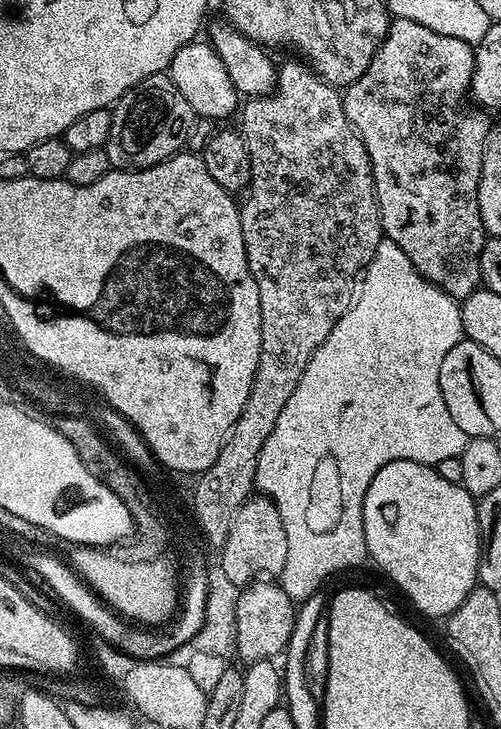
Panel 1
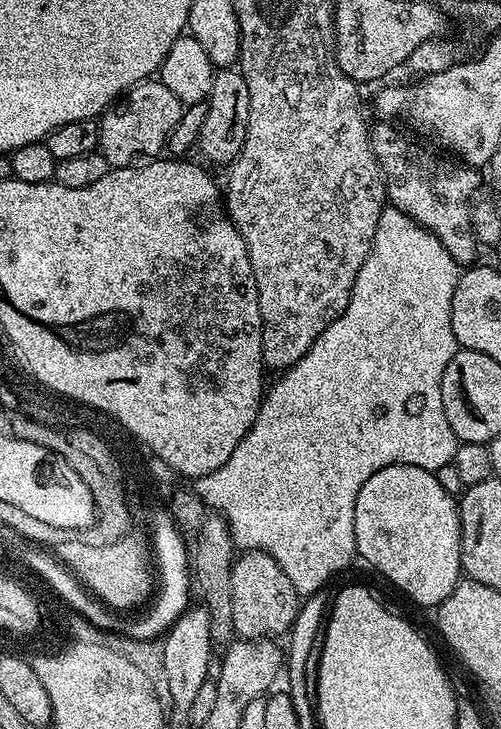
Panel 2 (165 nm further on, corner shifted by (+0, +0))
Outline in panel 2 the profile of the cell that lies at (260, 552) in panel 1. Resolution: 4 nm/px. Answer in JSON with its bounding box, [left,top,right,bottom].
[230,550,302,640]

